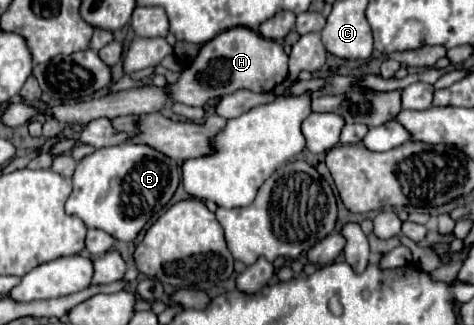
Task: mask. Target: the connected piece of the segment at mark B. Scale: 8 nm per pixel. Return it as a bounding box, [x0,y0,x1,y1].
[66,144,180,242]

